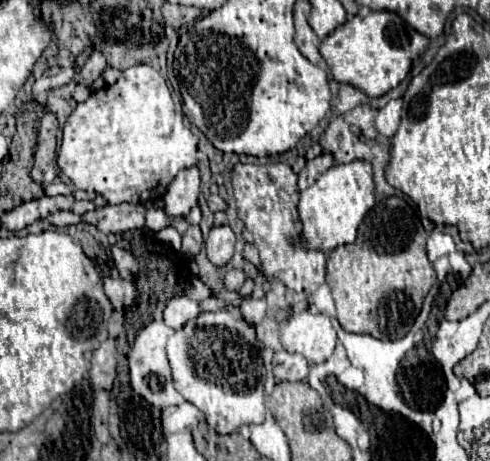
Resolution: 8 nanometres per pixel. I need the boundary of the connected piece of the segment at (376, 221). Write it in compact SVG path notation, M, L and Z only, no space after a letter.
M387 197L387 199L381 199L365 215L355 243L341 245L329 253L327 285L331 287L331 293L337 305L337 319L343 331L371 335L381 341L395 341L409 333L415 317L421 311L423 299L427 297L429 289L435 283L435 271L427 259L425 241L427 241L427 233L421 225L419 213L405 199Z

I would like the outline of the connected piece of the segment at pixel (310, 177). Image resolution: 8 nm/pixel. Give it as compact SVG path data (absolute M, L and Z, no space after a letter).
M319 155L313 161L307 161L307 165L298 174L298 189L303 191L309 185L313 185L327 169L333 167L333 157L331 155Z

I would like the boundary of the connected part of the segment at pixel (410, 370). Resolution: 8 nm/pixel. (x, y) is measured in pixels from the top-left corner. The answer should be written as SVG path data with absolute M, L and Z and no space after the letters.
M415 347L405 355L397 371L397 383L405 403L415 411L441 407L441 399L445 399L445 395L455 395L459 389L447 383L441 365L425 347Z

